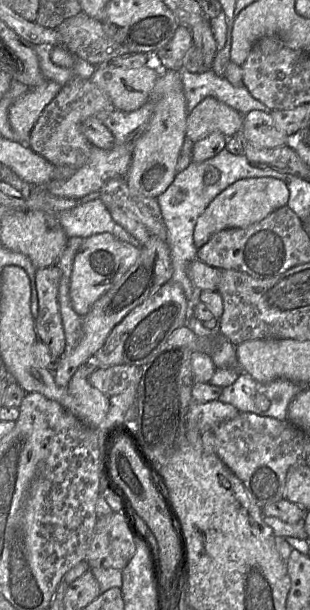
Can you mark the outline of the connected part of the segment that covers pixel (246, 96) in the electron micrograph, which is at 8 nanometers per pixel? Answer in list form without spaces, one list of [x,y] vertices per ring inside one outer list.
[[[212,69],[204,73],[181,70],[181,80],[188,113],[206,97],[213,97],[227,104],[242,115],[250,111],[265,111],[263,103],[256,100],[244,85],[234,86]]]

